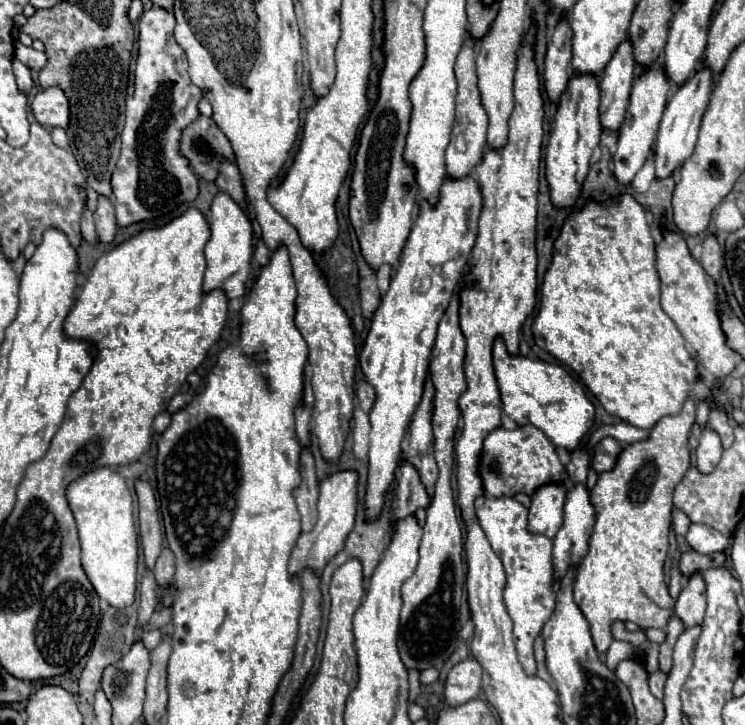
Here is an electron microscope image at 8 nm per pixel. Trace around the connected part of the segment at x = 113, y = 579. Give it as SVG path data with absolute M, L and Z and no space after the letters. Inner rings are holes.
M99 467L91 473L81 475L79 479L75 479L67 485L67 501L69 501L69 507L75 515L75 523L79 529L81 565L83 565L93 589L109 605L113 605L117 609L129 607L135 599L135 589L137 589L137 551L139 551L139 545L137 545L137 531L135 531L135 523L133 523L133 497L131 497L131 491L125 483L125 479L109 467Z

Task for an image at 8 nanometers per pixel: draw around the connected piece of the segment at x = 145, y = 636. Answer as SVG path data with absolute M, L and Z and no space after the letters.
M153 629L153 631L143 631L143 633L141 633L141 639L143 639L145 647L151 651L151 649L155 649L155 647L159 645L159 641L161 641L161 631L157 631L157 629Z

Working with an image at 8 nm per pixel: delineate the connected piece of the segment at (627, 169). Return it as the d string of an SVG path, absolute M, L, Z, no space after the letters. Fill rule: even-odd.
M647 69L647 73L643 73L643 77L635 77L633 83L633 91L631 91L631 101L627 107L627 115L623 121L623 127L619 129L619 141L617 141L617 151L613 155L613 163L615 163L615 179L623 185L629 185L633 181L633 177L637 175L637 171L643 167L643 163L647 161L647 157L651 155L651 145L655 143L655 129L659 129L659 121L669 97L669 89L671 83L667 81L667 75L663 73L663 69Z

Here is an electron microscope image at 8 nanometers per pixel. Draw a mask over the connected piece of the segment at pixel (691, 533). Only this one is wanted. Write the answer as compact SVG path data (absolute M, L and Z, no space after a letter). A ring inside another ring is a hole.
M693 523L685 535L687 543L697 551L697 553L717 553L717 551L727 551L729 539L723 537L717 529L703 525L703 523Z

